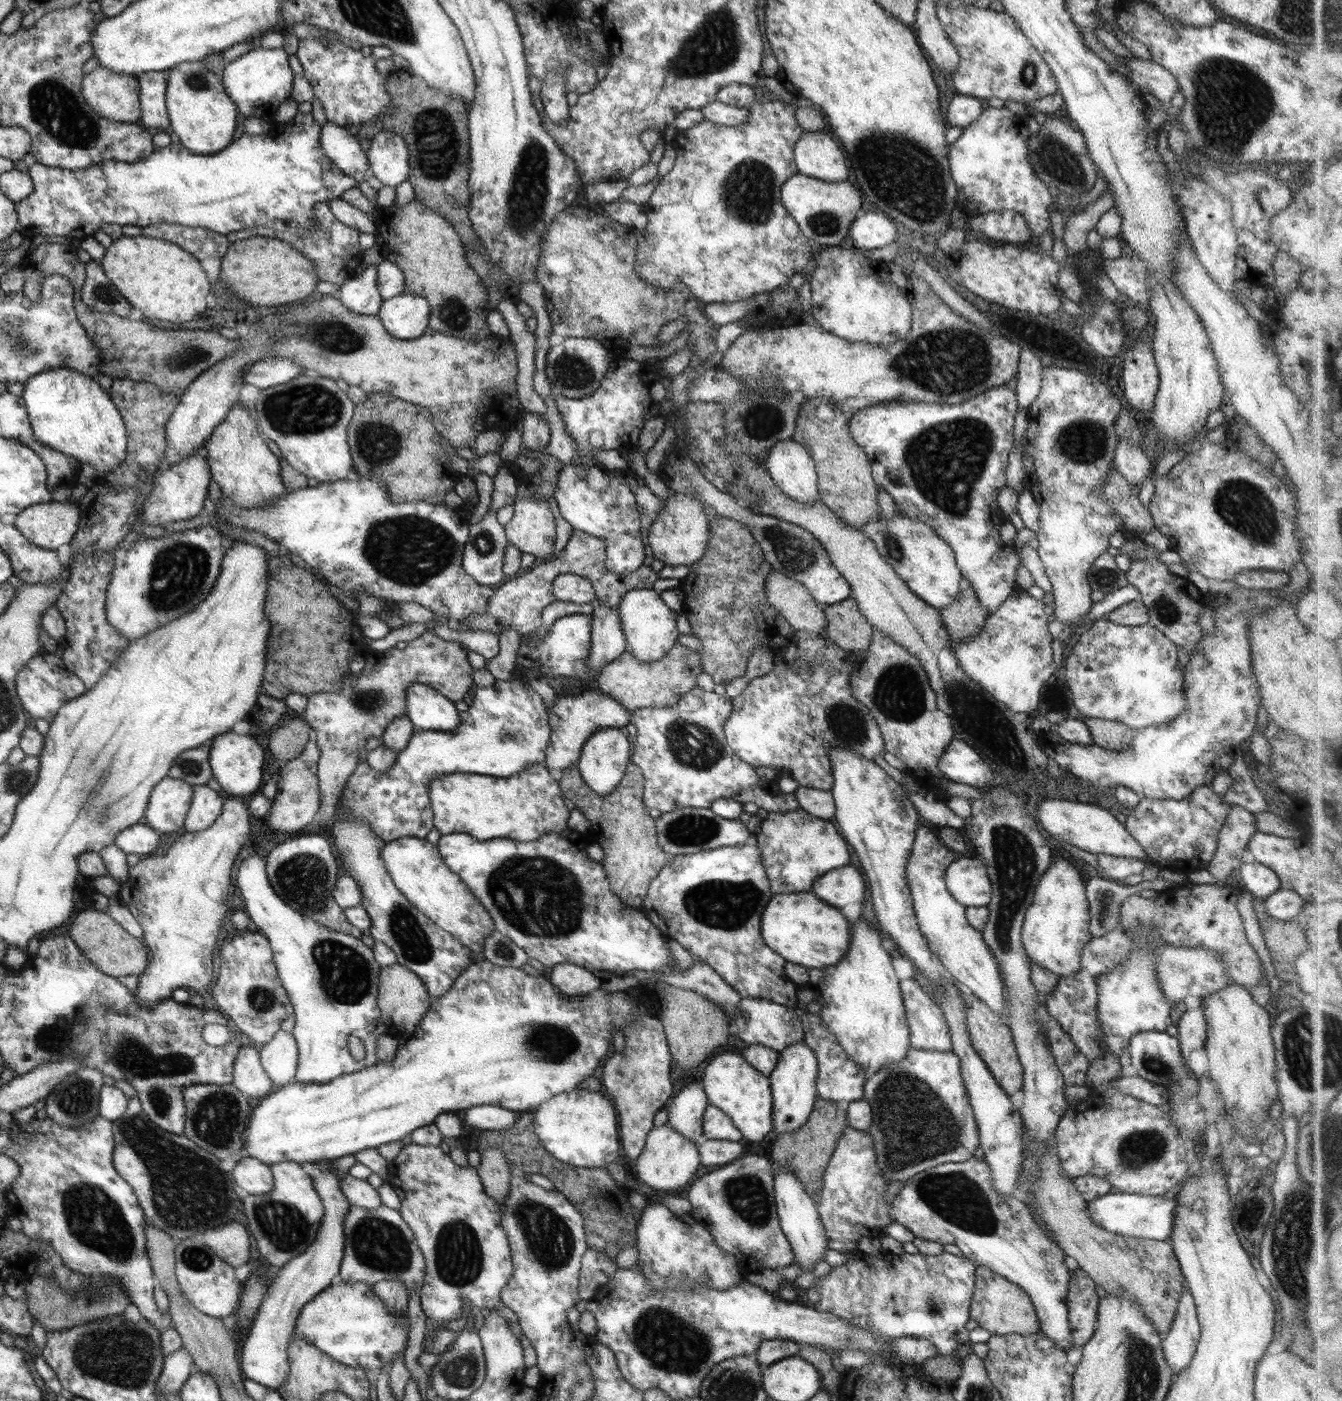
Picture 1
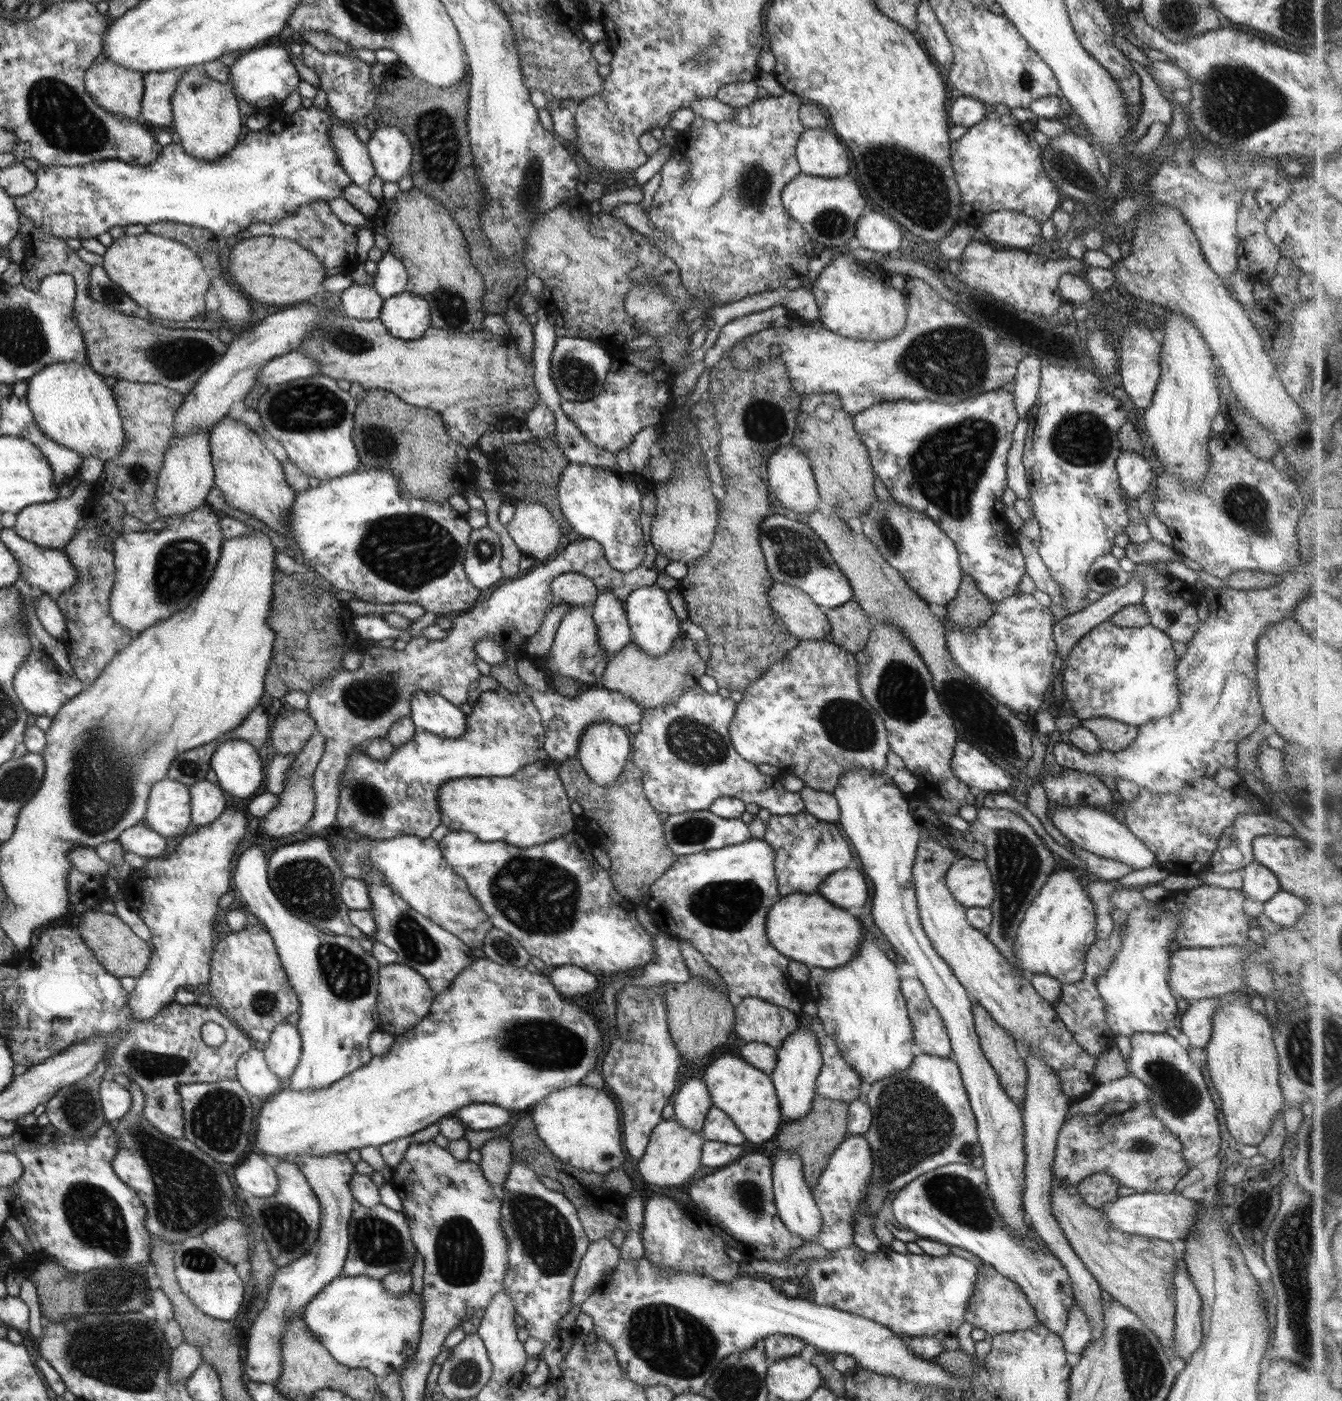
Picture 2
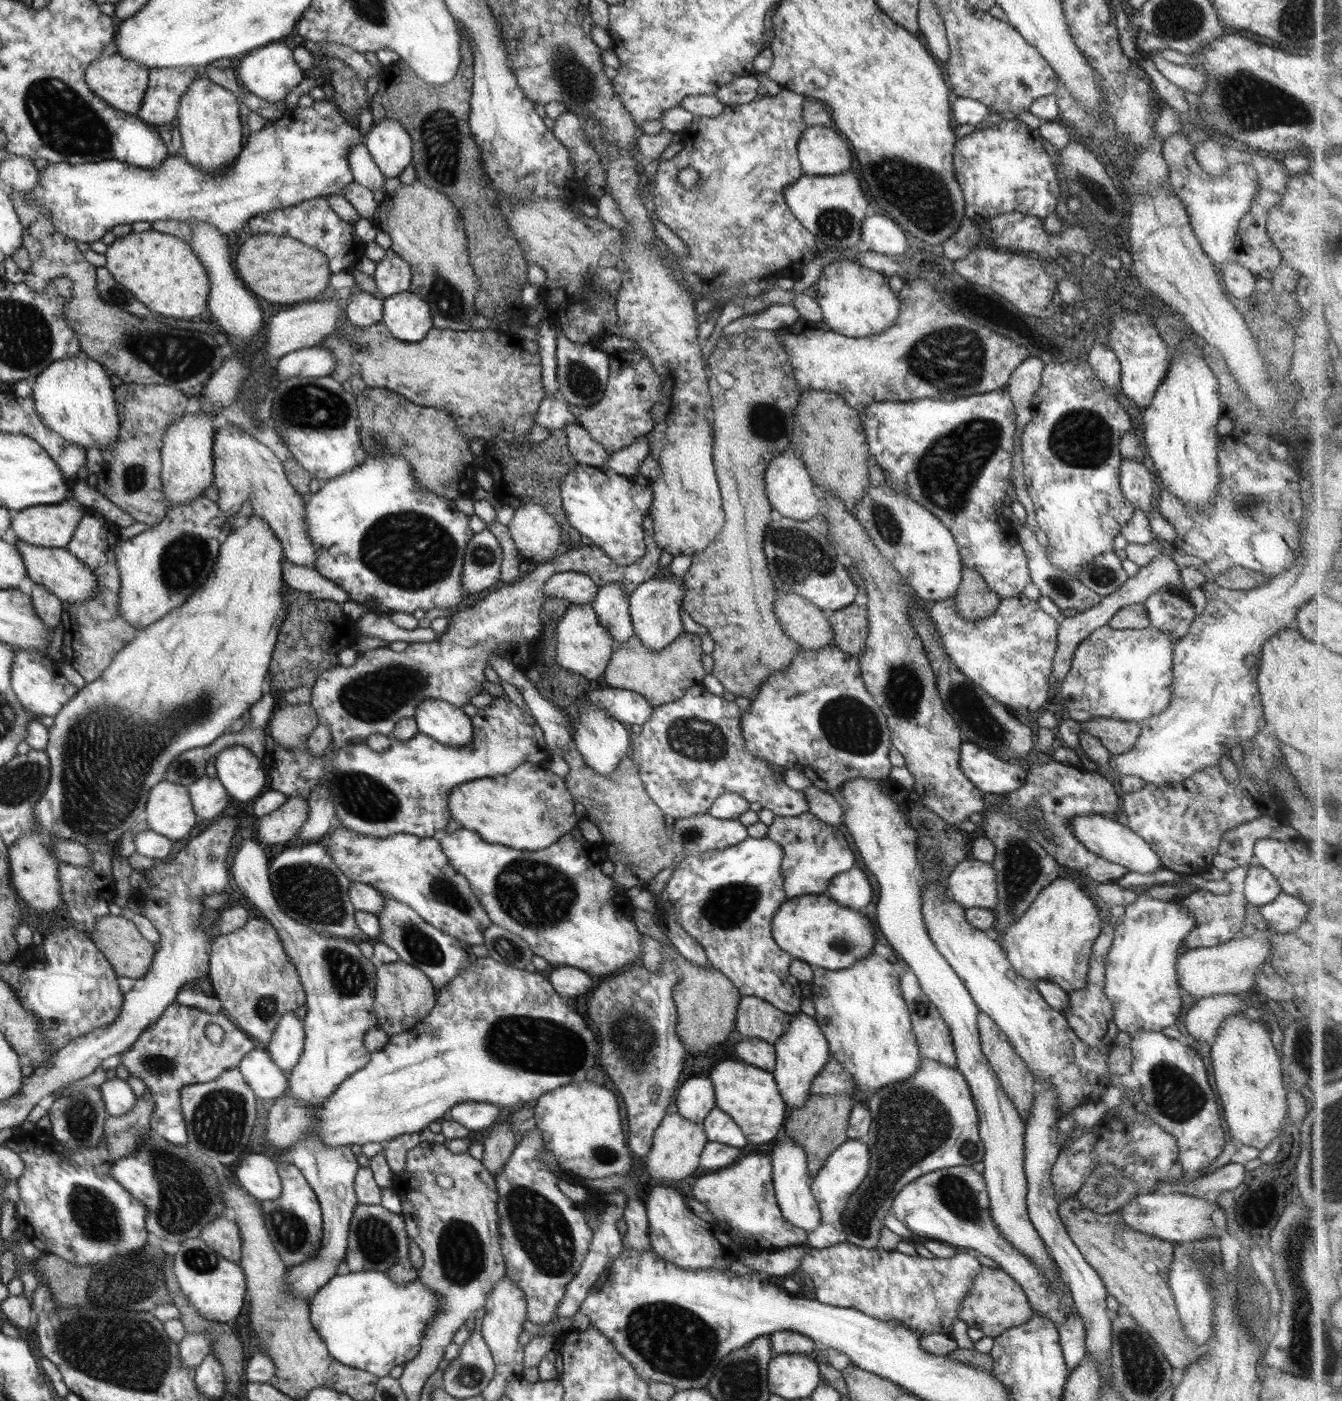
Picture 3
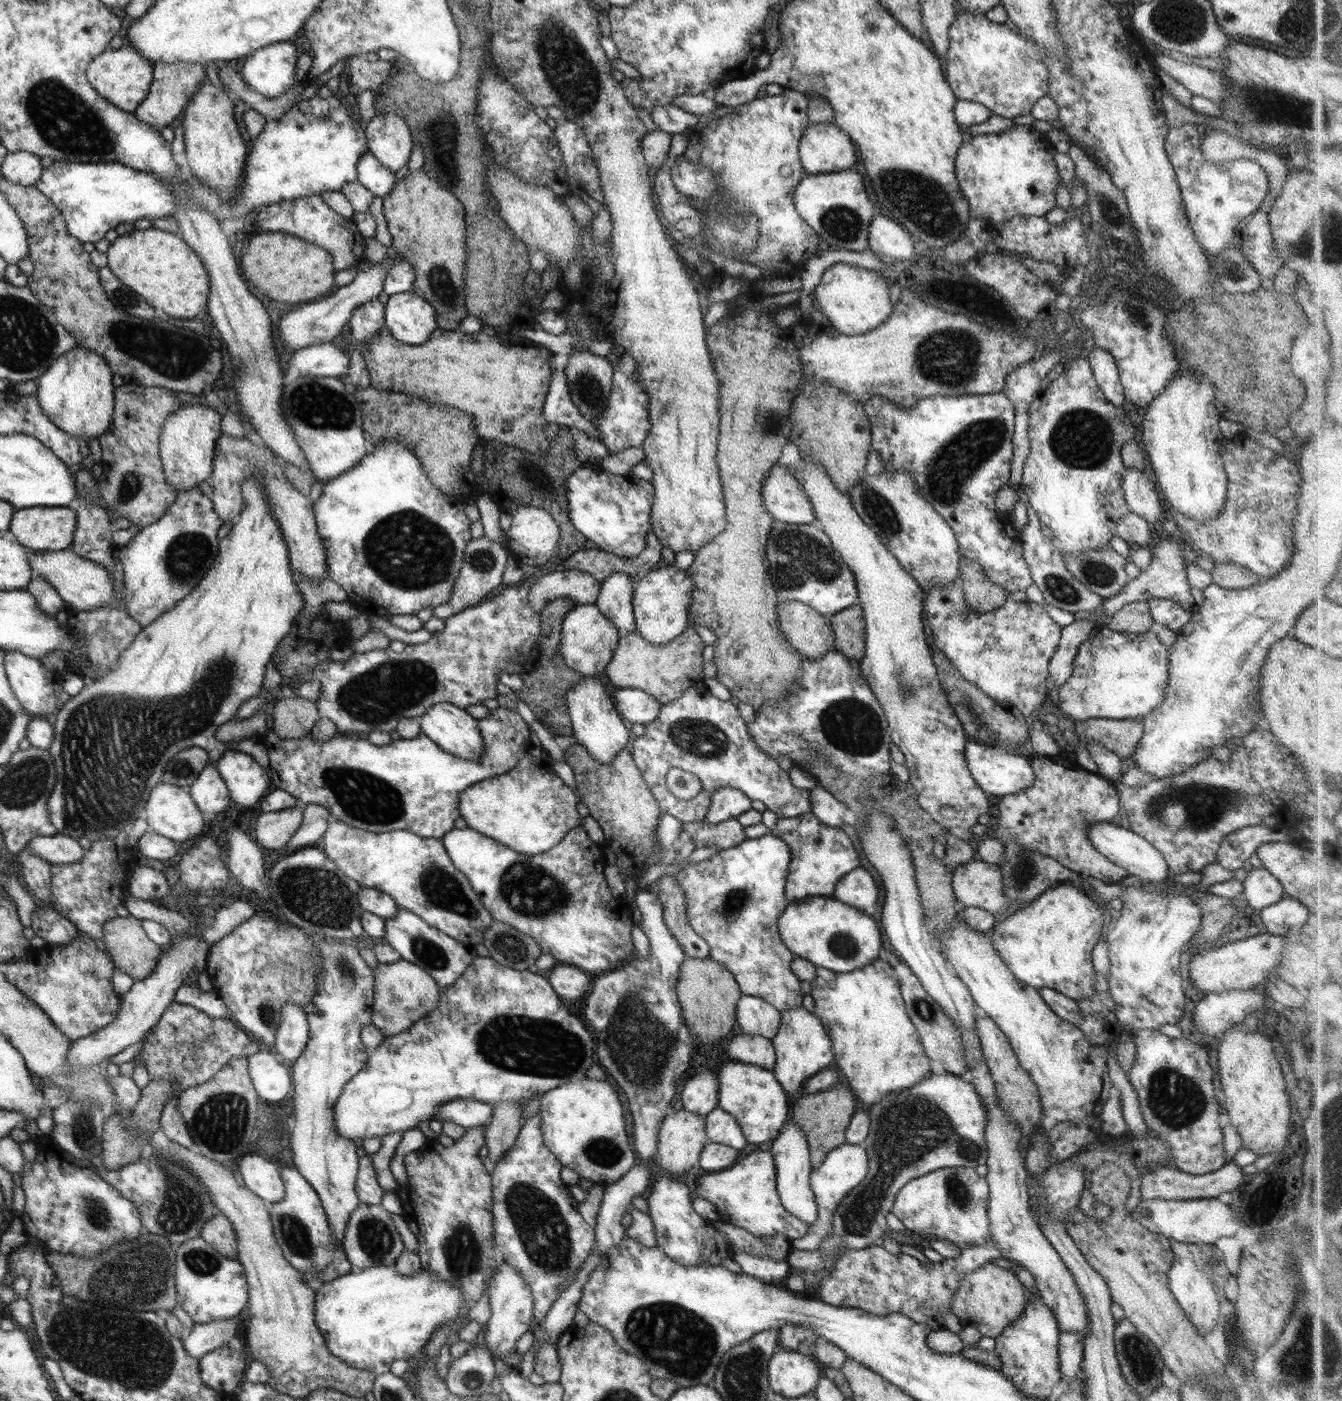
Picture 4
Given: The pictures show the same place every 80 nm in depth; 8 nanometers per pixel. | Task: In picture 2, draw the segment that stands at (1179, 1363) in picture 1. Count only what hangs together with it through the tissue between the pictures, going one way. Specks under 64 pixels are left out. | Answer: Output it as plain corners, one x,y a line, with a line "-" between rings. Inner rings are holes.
1183,1241
1172,1243
1179,1258
1178,1270
1173,1276
1176,1287
1173,1354
1176,1360
1186,1363
1202,1340
1202,1299
1184,1266

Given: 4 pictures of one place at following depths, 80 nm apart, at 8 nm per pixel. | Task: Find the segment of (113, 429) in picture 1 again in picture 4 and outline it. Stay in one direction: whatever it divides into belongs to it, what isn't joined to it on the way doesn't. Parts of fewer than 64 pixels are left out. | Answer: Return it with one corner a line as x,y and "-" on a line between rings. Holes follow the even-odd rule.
76,346
70,353
59,356
53,366
38,378
35,395
39,407
60,430
70,436
88,441
106,436
113,424
112,414
115,414
114,375
104,356

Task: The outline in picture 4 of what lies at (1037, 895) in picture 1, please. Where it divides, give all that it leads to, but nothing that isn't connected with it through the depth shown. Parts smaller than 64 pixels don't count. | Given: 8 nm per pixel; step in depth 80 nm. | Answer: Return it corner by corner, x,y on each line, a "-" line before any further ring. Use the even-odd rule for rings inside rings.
1061,883
1018,911
1000,917
987,935
1018,980
1037,989
1053,988
1077,1001
1094,994
1096,972
1091,952
1103,939
1102,926
1104,914
1099,904
1076,886

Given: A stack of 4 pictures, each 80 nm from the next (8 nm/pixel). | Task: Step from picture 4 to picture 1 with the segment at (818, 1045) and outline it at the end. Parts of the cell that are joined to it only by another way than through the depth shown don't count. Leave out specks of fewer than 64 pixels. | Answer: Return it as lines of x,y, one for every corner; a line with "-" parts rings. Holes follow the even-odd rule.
806,1043
792,1044
780,1053
776,1068
774,1068
774,1071
769,1076
773,1099
774,1134
794,1132
803,1124
806,1124
817,1100
817,1072
818,1061
816,1061
814,1052

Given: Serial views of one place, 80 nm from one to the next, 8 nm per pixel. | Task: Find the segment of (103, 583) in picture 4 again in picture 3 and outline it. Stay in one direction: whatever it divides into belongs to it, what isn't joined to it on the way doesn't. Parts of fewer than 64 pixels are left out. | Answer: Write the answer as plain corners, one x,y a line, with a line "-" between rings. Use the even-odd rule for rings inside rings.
20,539
15,542
22,554
22,558
25,558
29,578
32,582
44,586
54,596
70,604
84,603
85,600
98,596
98,590
100,590
101,586
98,583
97,574
85,562
78,561
78,558
68,552
67,548
36,547

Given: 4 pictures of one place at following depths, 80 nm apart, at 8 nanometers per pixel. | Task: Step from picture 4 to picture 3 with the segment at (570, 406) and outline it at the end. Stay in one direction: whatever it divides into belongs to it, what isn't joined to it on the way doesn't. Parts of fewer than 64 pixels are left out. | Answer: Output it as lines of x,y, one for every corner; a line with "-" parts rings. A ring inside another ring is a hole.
557,393
545,396
535,414
535,424
553,431
562,429
568,422
577,423
577,418
568,410
568,402

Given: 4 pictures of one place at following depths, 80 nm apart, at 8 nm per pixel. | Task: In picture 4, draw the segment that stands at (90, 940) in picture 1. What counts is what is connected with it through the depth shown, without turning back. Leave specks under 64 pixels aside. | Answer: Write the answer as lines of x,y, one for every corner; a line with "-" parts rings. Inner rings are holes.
135,916
114,917
104,924
100,942
110,953
118,970
133,979
145,979
157,967
162,948
146,936

